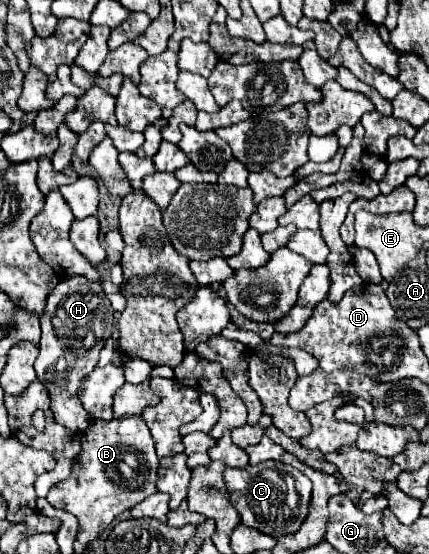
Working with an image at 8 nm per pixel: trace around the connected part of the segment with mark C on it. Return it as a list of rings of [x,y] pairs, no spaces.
[[[266,460],[246,468],[226,468],[224,478],[230,502],[242,516],[244,526],[280,538],[296,532],[308,514],[312,482],[302,472],[280,460]]]

